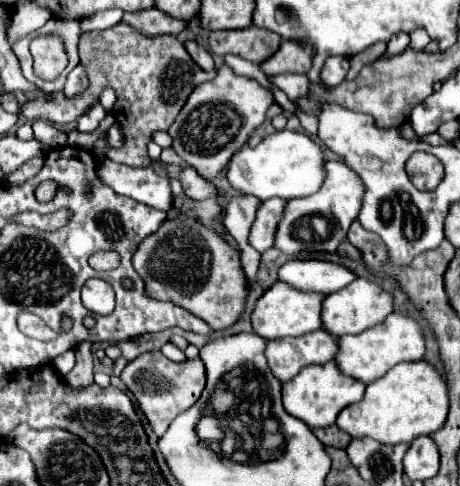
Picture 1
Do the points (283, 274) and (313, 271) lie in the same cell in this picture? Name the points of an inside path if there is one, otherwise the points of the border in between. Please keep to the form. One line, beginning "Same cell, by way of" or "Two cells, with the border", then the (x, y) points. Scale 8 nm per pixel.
Same cell, by way of (306, 269)

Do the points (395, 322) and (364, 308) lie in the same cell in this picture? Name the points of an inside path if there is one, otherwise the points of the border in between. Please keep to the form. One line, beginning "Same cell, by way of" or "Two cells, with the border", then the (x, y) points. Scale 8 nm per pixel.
Two cells, with the border (337, 338), (342, 338), (344, 335), (363, 333), (375, 327), (378, 323), (382, 323), (394, 311)

